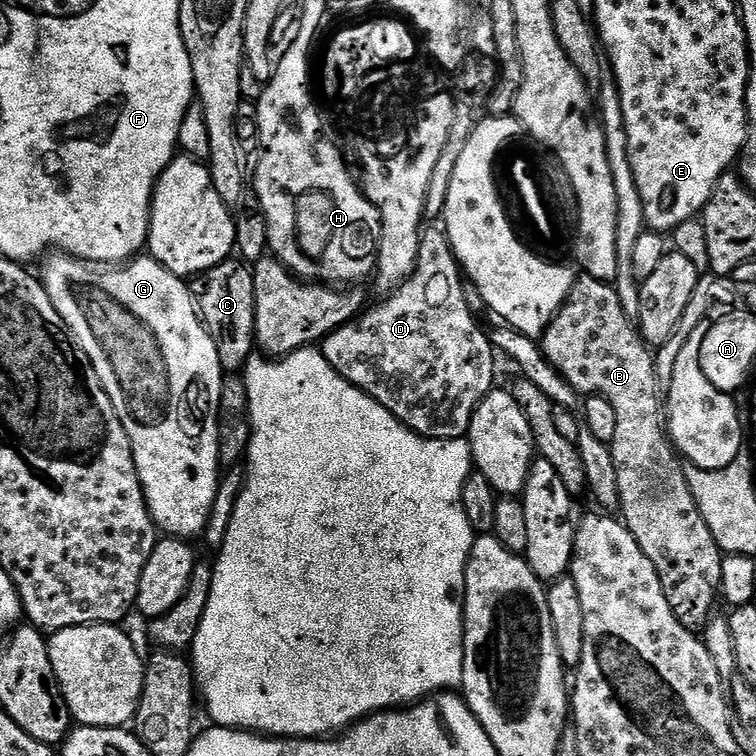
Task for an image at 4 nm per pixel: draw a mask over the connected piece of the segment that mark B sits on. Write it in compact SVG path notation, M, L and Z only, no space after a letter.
M583 274L573 279L572 289L563 306L556 311L556 316L549 322L538 343L550 366L562 373L568 385L581 397L601 396L610 402L610 406L614 406L614 414L618 414L618 431L614 433L614 442L610 447L614 470L618 470L619 515L630 534L634 534L638 546L642 546L642 554L646 554L654 570L658 570L662 594L666 594L666 602L670 602L674 618L678 618L678 622L687 628L703 629L714 615L712 603L718 600L724 556L694 502L694 494L686 482L685 465L670 443L666 416L662 411L662 389L655 376L653 349L645 344L633 319L623 312L615 287L607 280Z

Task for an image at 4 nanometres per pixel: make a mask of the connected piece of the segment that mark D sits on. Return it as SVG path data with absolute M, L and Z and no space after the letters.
M428 226L421 231L420 245L418 246L418 258L414 270L406 282L402 282L393 292L387 293L383 297L381 304L376 304L372 309L361 311L356 319L344 324L340 328L335 328L322 341L322 351L326 362L330 362L330 366L334 371L348 380L358 390L362 390L370 398L374 398L374 402L378 402L387 410L392 417L399 420L400 423L407 426L410 431L418 433L419 436L425 436L431 440L463 440L467 437L468 427L474 418L474 410L478 410L481 402L488 397L488 393L493 391L496 380L496 360L498 361L498 353L492 344L488 341L487 331L476 321L476 316L472 313L472 308L468 305L468 296L464 293L465 281L462 279L462 269L460 263L456 260L454 250L448 241L448 234L440 226Z

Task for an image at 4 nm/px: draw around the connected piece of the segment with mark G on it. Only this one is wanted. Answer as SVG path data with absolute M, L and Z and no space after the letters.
M67 254L49 255L43 264L38 276L46 294L50 294L54 310L58 310L72 331L83 359L94 366L130 438L138 478L157 529L177 538L199 537L214 506L216 486L222 475L216 408L226 373L220 365L214 338L210 338L198 315L191 287L147 254L119 266L78 260Z

